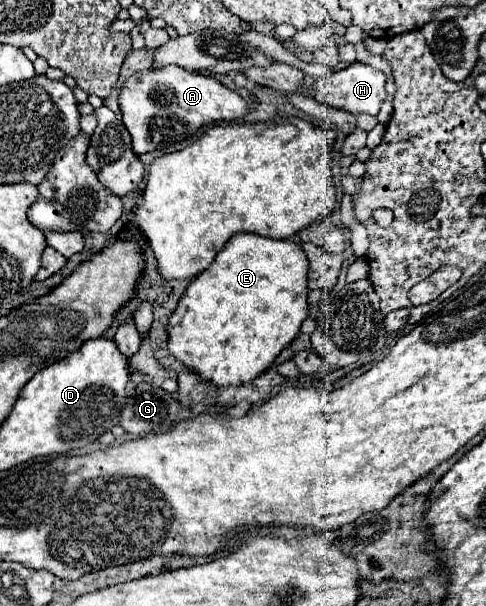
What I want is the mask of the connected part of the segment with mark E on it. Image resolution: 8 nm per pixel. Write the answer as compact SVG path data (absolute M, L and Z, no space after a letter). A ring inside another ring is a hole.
M237 233L233 235L225 247L219 251L219 255L215 257L215 261L201 273L197 275L191 285L185 291L185 297L181 297L173 317L169 319L169 351L173 353L175 359L179 359L183 365L187 365L191 371L195 371L201 379L205 381L213 381L219 387L237 387L243 383L253 381L255 377L259 377L267 367L271 367L271 363L279 357L279 353L291 345L291 341L297 337L301 323L307 319L309 315L309 303L307 303L307 271L309 271L309 259L305 257L303 249L299 243L287 241L287 239L269 239L263 235L255 235L255 233Z

